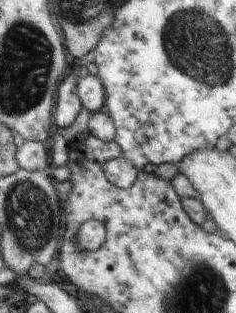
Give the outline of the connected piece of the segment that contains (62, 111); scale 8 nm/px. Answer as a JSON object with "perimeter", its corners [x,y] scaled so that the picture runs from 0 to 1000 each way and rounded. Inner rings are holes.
{"perimeter":[[[322,214],[292,249],[267,259],[246,284],[246,339],[233,342],[229,383],[250,406],[292,406],[347,345],[347,319],[331,307],[322,275],[331,230]]]}

